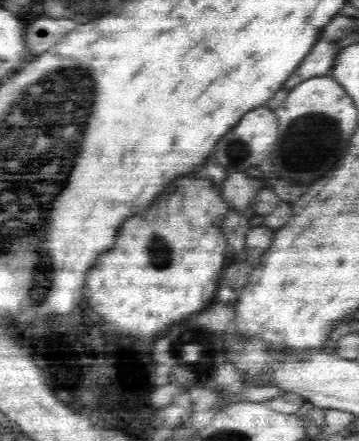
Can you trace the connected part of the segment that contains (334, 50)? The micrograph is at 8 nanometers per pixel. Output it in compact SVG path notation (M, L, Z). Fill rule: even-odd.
M329 39L318 41L301 61L299 67L295 69L293 75L284 83L284 87L293 89L297 83L305 81L307 78L329 75L341 50L335 43L335 40Z

